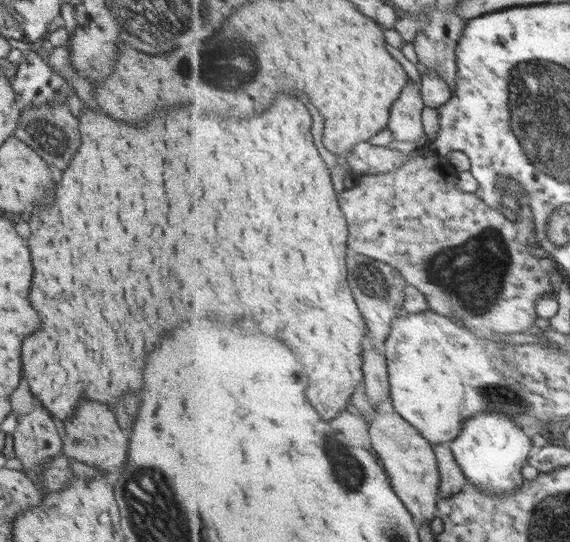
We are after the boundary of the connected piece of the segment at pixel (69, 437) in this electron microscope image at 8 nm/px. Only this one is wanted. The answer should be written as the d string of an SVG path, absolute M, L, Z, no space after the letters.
M79 399L77 409L64 419L63 431L65 435L61 437L62 453L67 458L73 458L85 466L89 465L96 471L103 470L105 473L112 471L119 473L124 466L127 455L127 434L123 433L124 430L115 423L113 413L109 413L105 405Z

